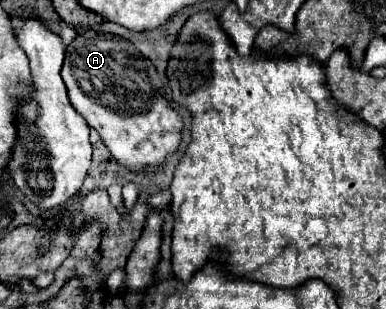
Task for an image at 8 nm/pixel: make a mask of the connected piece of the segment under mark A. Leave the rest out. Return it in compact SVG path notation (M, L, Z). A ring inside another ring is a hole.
M89 28L77 34L77 38L67 46L61 76L69 90L69 100L73 108L87 120L91 128L95 128L101 134L101 140L105 142L109 152L127 170L147 172L153 166L159 166L167 158L167 154L177 150L183 122L179 114L163 100L155 66L145 56L141 56L131 42Z

